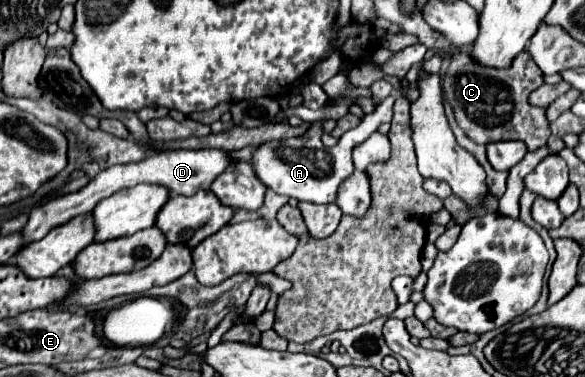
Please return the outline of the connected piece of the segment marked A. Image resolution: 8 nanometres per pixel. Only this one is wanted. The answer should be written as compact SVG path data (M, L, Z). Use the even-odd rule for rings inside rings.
M393 95L383 99L381 105L377 105L377 109L371 115L365 115L365 119L355 129L347 131L335 147L325 147L321 143L321 135L323 135L321 123L315 123L303 137L261 143L253 151L253 157L251 157L251 165L253 165L255 175L259 175L259 181L267 189L273 189L279 195L287 195L287 197L293 197L299 201L309 201L309 203L333 203L335 195L337 195L337 187L353 173L351 149L355 145L363 143L371 133L375 133L381 123L391 121L393 103L395 103ZM323 163L327 163L327 167L323 167Z

